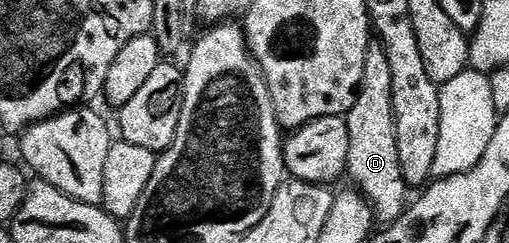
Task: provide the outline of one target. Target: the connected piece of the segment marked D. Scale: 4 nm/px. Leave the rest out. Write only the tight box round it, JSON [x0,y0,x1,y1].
[345,43,407,225]

